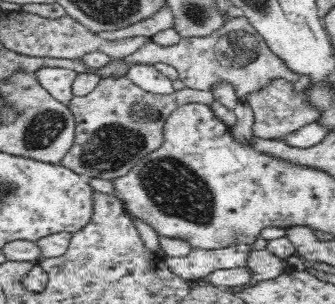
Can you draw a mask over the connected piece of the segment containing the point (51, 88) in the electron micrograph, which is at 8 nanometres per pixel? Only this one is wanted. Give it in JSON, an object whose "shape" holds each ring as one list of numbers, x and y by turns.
{"shape":[[39,68,34,76,55,100,65,104,72,100,72,85,78,76,74,71,63,68]]}

